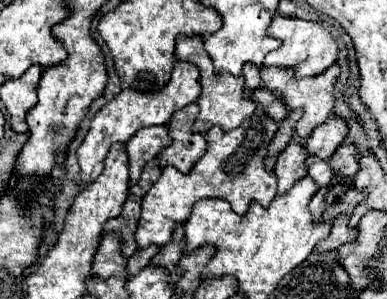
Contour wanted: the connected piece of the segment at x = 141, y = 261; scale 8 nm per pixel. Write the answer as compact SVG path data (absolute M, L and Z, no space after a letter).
M150 245L150 247L138 249L138 251L128 259L128 275L136 275L140 269L144 269L158 251L160 251L158 245Z

